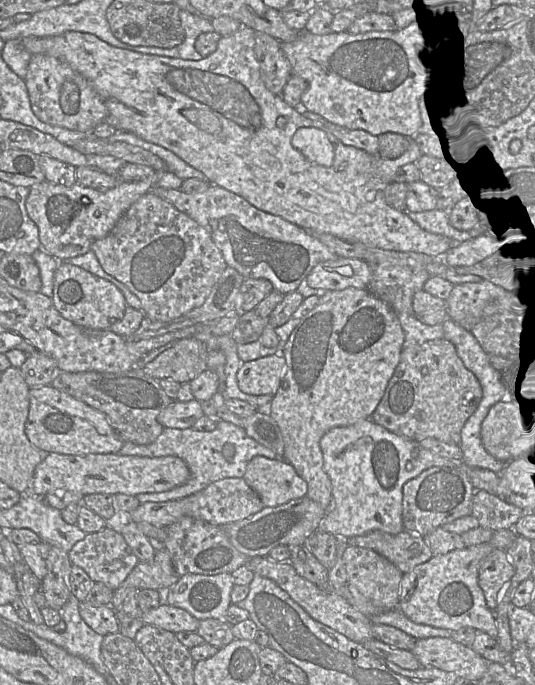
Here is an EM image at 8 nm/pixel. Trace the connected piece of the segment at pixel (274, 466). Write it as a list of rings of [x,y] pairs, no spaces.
[[[255,456],[246,467],[244,480],[265,507],[275,507],[307,494],[306,482],[284,459]]]

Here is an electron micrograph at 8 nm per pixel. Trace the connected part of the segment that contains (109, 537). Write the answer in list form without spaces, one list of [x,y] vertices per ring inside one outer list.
[[[111,526],[89,533],[68,552],[72,565],[82,568],[93,582],[101,582],[115,591],[139,562],[123,536]]]

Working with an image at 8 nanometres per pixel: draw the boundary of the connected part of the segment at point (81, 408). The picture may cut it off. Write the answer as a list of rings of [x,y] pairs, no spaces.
[[[51,385],[32,387],[26,435],[35,447],[65,455],[117,454],[124,445],[107,416]]]

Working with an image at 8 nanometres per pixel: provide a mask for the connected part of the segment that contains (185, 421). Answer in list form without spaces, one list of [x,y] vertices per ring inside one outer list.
[[[196,399],[173,401],[158,415],[158,422],[164,428],[186,429],[191,428],[203,415],[201,402]]]

